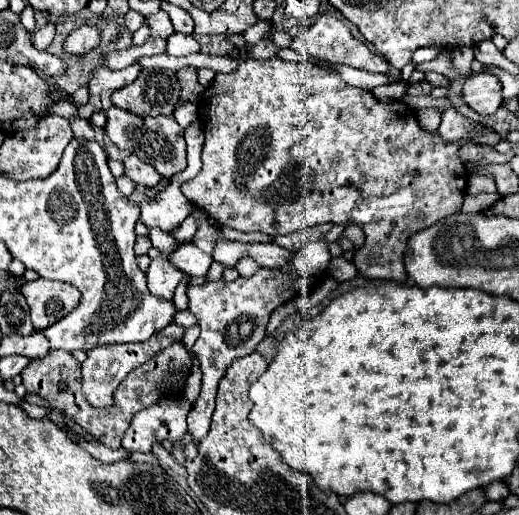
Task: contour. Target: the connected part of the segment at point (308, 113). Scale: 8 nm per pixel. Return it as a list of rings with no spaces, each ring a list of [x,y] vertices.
[[[269,58],[269,60],[245,60],[237,66],[235,72],[231,74],[217,74],[213,78],[213,82],[205,88],[201,100],[199,100],[199,120],[203,124],[205,130],[205,144],[203,144],[203,152],[201,152],[201,160],[203,160],[203,168],[201,172],[181,184],[181,192],[185,194],[185,198],[195,204],[197,208],[201,208],[209,218],[217,220],[221,226],[233,228],[233,230],[263,230],[265,234],[289,234],[293,230],[305,228],[305,226],[313,226],[313,224],[349,224],[349,222],[359,222],[359,220],[369,220],[369,222],[359,222],[363,224],[363,230],[366,236],[364,244],[355,251],[353,264],[357,266],[357,270],[365,276],[365,278],[373,278],[373,280],[395,280],[401,282],[407,278],[405,266],[403,266],[403,252],[407,246],[407,240],[411,234],[419,232],[421,228],[429,228],[435,222],[459,212],[461,208],[461,200],[463,200],[463,192],[467,186],[467,172],[463,166],[463,160],[459,158],[459,148],[467,142],[479,144],[479,146],[495,146],[501,136],[487,124],[481,124],[479,128],[471,130],[467,138],[463,140],[443,140],[439,136],[439,132],[427,132],[419,126],[415,112],[401,100],[391,100],[391,102],[379,102],[371,90],[363,90],[363,88],[353,88],[349,86],[345,80],[341,80],[339,74],[321,68],[319,64],[311,64],[311,62],[285,62],[281,58]]]

